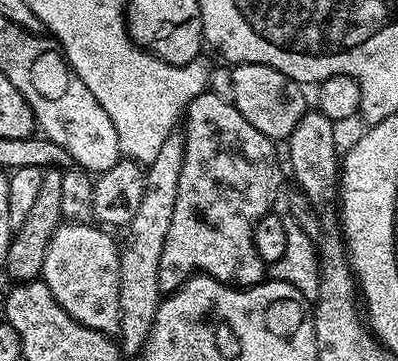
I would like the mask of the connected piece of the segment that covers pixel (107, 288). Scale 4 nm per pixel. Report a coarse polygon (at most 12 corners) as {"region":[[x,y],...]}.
{"region":[[63,221],[40,278],[68,316],[120,328],[120,246]]}

